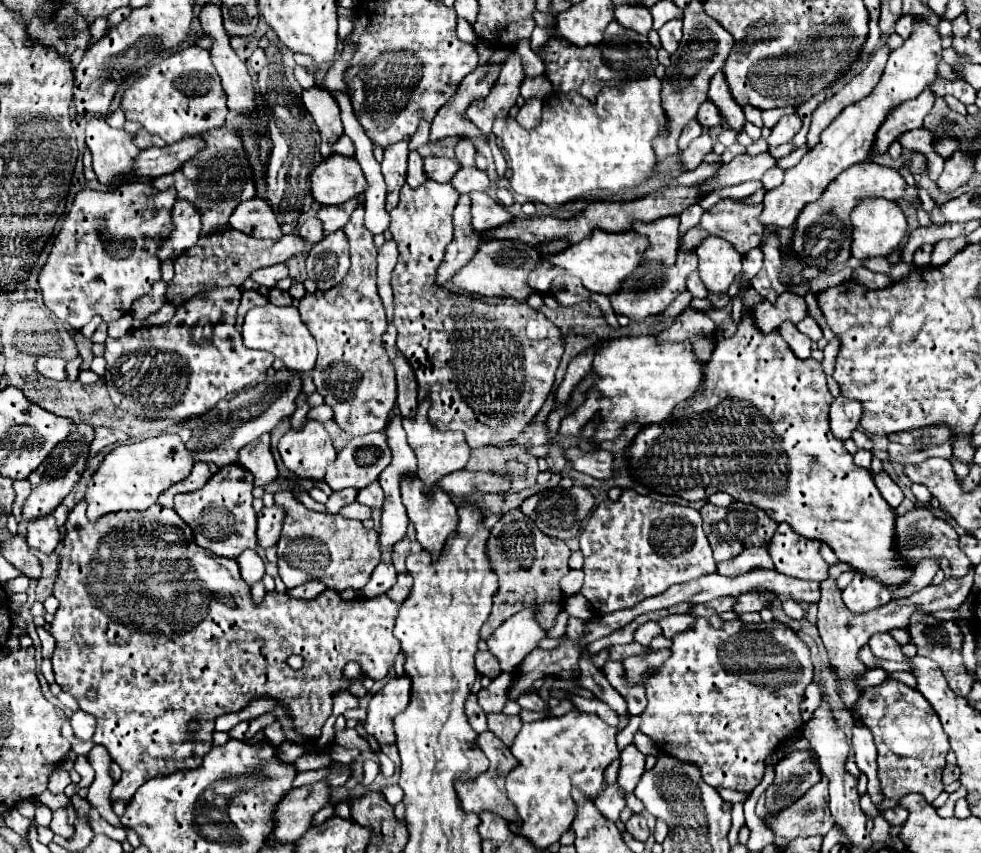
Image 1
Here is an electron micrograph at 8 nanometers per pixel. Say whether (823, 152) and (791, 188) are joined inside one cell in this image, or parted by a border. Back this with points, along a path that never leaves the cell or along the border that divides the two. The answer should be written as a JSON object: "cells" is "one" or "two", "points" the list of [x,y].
{"cells":"one","points":[[809,170]]}

